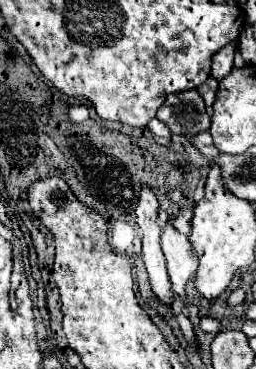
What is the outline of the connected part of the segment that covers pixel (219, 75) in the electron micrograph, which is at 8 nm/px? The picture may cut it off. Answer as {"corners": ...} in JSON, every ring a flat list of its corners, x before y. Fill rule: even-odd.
{"corners":[[227,43,221,51,217,51,213,55,213,67,211,67,211,75,215,79,223,79,231,69,233,69,233,57,235,57,235,49,237,49,237,43]]}

